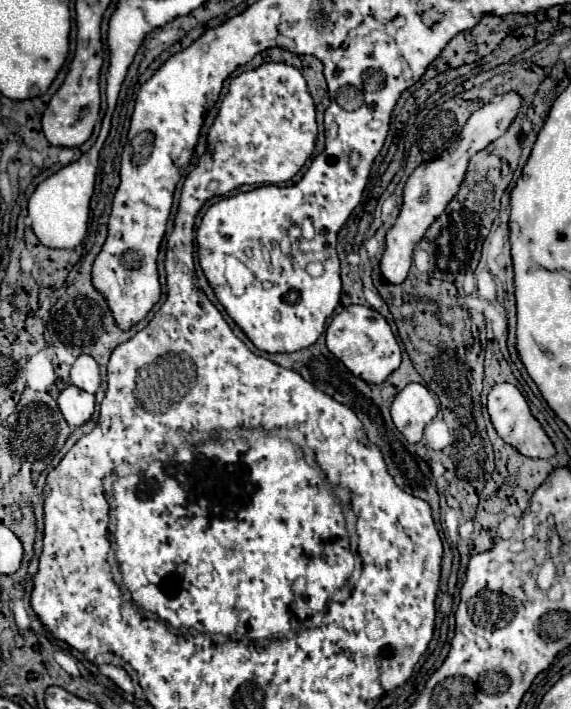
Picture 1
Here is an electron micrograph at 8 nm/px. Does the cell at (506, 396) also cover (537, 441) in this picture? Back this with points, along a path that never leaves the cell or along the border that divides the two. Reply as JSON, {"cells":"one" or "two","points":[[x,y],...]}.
{"cells":"one","points":[[523,419]]}

